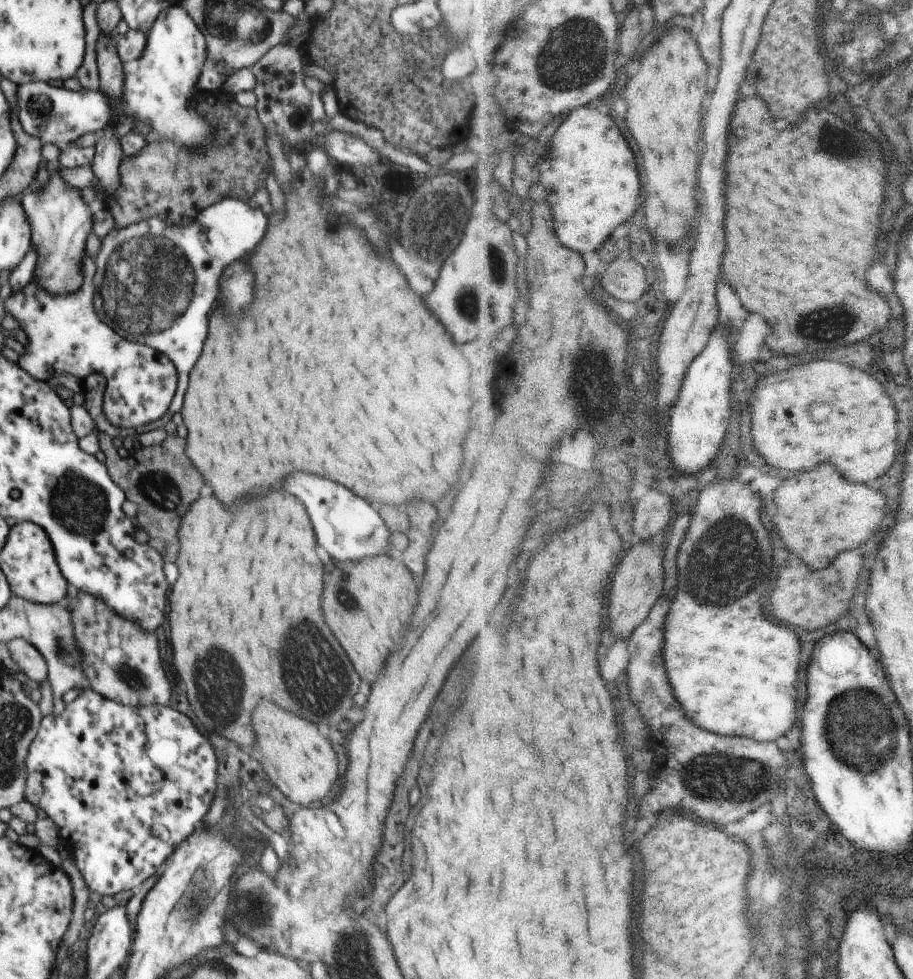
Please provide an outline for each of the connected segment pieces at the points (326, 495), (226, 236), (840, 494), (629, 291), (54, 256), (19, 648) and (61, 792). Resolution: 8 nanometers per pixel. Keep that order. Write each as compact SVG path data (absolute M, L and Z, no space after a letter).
M306 472L290 474L284 480L284 488L304 502L316 532L316 540L328 550L334 560L346 562L391 552L388 548L390 531L378 514L376 505L370 505L366 497L356 496L352 490L338 482L332 482L330 478Z
M226 197L201 210L194 222L186 226L176 226L166 219L154 217L123 229L115 226L101 238L93 278L93 303L98 318L122 338L148 345L165 354L176 366L178 392L162 418L137 429L119 429L108 422L103 411L106 381L101 374L92 373L82 380L83 405L95 422L98 433L108 434L111 438L138 438L144 432L164 428L172 416L180 412L184 392L188 388L188 374L206 340L208 312L218 300L222 270L252 252L264 238L266 226L268 220L260 208Z
M821 464L812 472L798 472L781 486L774 492L778 512L772 522L786 544L814 570L826 568L838 554L862 546L886 518L884 492L846 482L846 478L830 464Z
M616 259L604 267L602 286L616 299L636 304L657 283L644 264L636 260Z
M59 170L40 191L20 200L31 226L31 246L37 252L34 281L53 295L72 294L82 286L81 260L86 255L86 238L93 231L93 214L80 197L80 189L69 187L59 175Z
M23 638L8 642L8 648L20 671L24 672L29 679L40 682L41 686L42 681L48 676L48 667L46 659L38 649Z
M90 688L84 689L82 694L73 702L68 703L59 715L52 714L43 717L37 735L29 746L25 765L27 777L24 799L35 806L36 810L42 809L54 821L59 830L61 843L70 852L89 889L102 896L114 896L122 890L132 890L140 886L148 877L157 874L175 848L202 824L202 818L206 816L220 785L216 769L218 758L214 753L214 748L208 742L208 738L204 738L196 730L196 726L192 724L188 716L184 716L182 712L174 710L169 705L121 705L104 698Z

